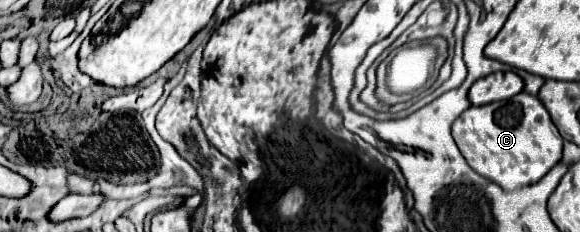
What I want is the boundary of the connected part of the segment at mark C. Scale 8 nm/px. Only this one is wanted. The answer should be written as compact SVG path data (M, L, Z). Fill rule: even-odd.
M521 92L509 100L467 108L453 122L453 138L467 164L503 190L515 190L541 180L559 160L563 138L537 96Z

